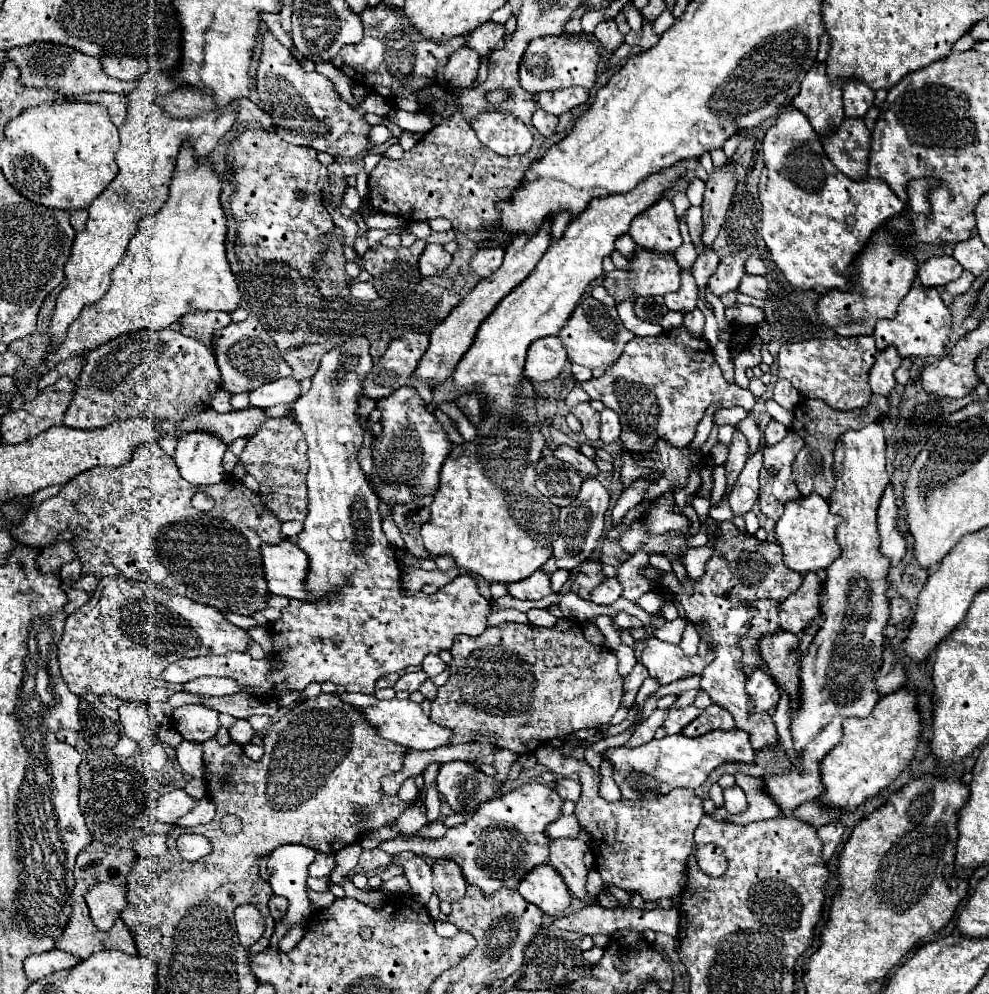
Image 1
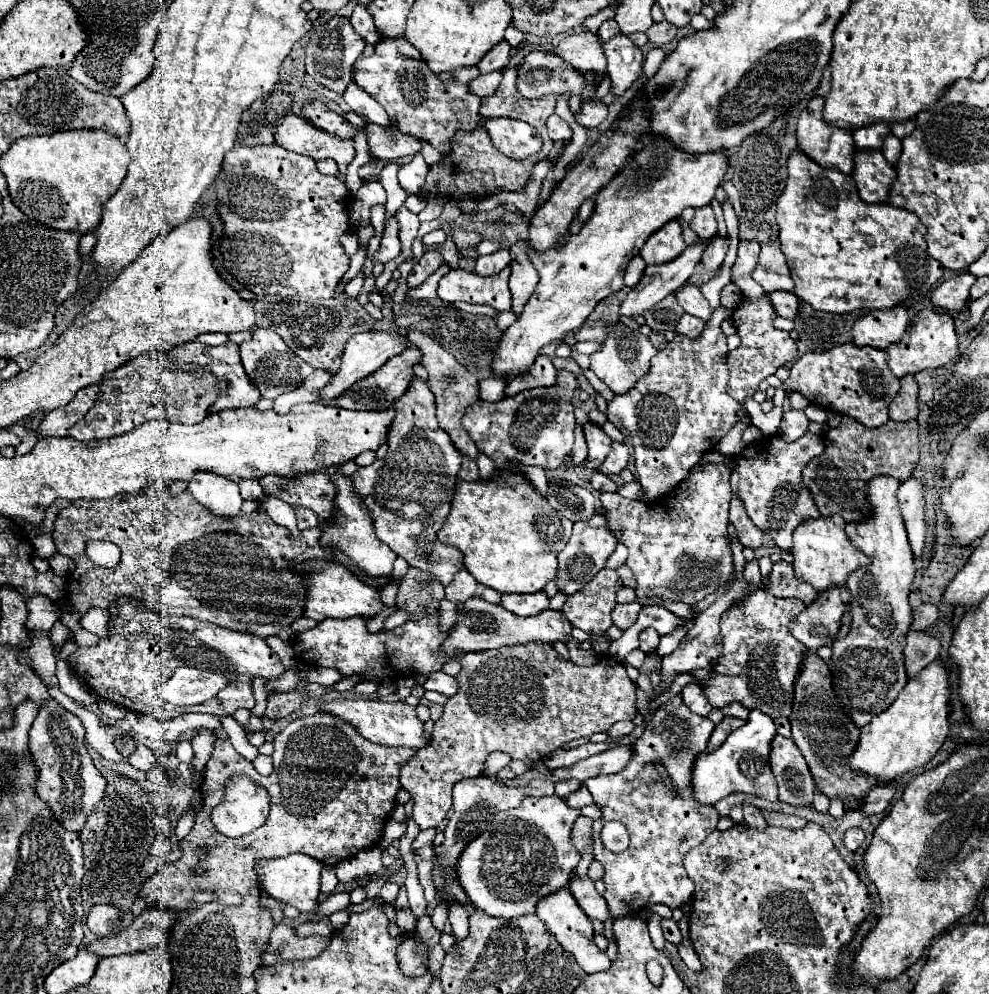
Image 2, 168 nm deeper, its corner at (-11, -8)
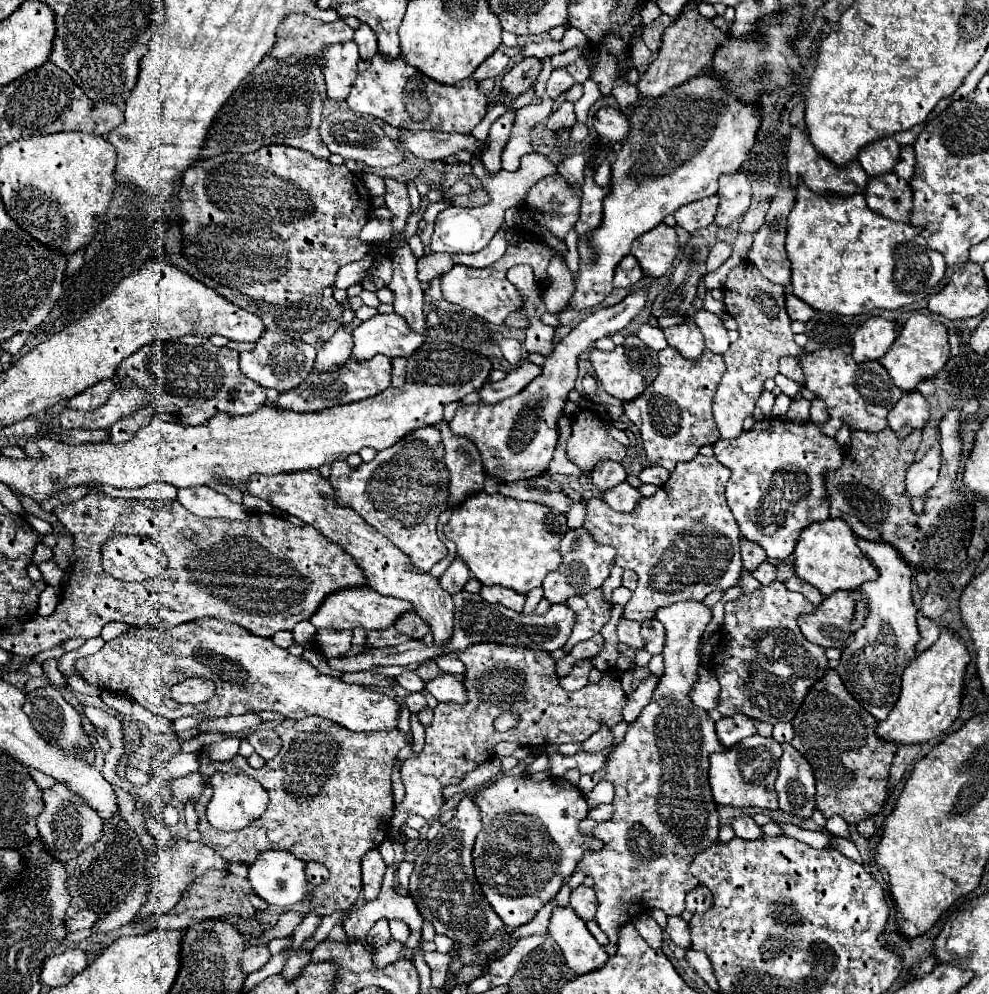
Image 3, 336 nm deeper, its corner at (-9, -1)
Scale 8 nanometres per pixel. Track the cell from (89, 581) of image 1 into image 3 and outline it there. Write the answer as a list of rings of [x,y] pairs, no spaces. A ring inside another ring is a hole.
[[[111,621],[111,623],[107,623],[107,625],[103,625],[103,629],[101,629],[101,639],[103,641],[109,641],[109,639],[113,639],[113,637],[117,637],[119,633],[125,633],[129,629],[129,625],[127,623],[119,623],[119,621]]]

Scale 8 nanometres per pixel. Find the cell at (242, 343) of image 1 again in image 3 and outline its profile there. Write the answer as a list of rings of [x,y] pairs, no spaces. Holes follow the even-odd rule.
[[[265,331],[257,341],[253,351],[243,351],[239,355],[239,363],[243,373],[253,379],[255,383],[263,387],[273,387],[279,393],[295,389],[309,373],[311,373],[311,363],[315,363],[315,347],[295,341],[283,331]]]

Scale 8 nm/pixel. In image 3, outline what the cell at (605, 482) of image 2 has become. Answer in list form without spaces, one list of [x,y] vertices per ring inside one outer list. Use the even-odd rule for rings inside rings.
[[[619,483],[611,489],[605,489],[601,495],[615,511],[631,511],[635,507],[635,503],[641,499],[641,493],[631,487],[629,483]]]

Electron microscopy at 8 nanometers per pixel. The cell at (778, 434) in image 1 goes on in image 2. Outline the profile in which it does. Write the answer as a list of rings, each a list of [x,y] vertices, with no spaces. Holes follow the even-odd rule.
[[[803,410],[783,412],[783,422],[781,422],[781,428],[779,428],[779,436],[785,438],[785,442],[793,442],[807,432],[807,426],[809,426],[809,418],[805,416]]]

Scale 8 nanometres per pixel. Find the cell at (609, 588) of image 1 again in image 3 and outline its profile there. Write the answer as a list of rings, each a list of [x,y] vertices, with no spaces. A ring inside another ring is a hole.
[[[623,615],[617,621],[617,637],[619,637],[619,641],[631,645],[633,649],[643,647],[643,639],[639,637],[639,629],[641,629],[641,623],[637,623],[633,619],[627,619]]]

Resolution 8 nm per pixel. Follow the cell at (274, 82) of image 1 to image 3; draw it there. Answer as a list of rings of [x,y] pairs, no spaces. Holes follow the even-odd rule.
[[[399,129],[397,143],[409,149],[413,155],[423,159],[443,159],[455,155],[457,151],[465,149],[473,155],[479,155],[485,143],[477,143],[469,135],[449,135],[449,133],[435,133],[435,131],[409,131]]]

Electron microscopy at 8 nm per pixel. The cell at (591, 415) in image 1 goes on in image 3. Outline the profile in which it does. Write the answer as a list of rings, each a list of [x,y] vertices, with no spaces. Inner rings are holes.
[[[587,409],[577,411],[573,419],[573,433],[567,441],[567,457],[575,465],[591,471],[593,465],[601,459],[623,461],[625,451],[627,449],[605,431],[597,415]]]

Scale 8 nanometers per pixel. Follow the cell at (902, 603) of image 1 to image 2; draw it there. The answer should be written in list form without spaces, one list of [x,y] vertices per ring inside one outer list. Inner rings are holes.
[[[921,604],[913,610],[913,630],[927,630],[939,618],[939,608],[935,604]]]

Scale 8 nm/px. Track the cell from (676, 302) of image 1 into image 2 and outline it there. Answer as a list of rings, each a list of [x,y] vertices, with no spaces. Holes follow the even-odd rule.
[[[683,314],[683,318],[681,318],[679,324],[675,326],[675,332],[677,332],[677,334],[683,334],[683,336],[687,336],[687,338],[691,338],[691,340],[695,340],[695,338],[699,338],[699,334],[703,332],[703,328],[705,328],[705,324],[703,324],[699,318],[691,318],[689,314]]]

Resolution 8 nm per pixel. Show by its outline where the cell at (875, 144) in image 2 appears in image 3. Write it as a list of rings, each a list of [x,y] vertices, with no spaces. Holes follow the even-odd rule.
[[[881,137],[859,149],[859,163],[867,175],[879,175],[893,169],[895,159],[899,157],[899,143],[893,137]]]

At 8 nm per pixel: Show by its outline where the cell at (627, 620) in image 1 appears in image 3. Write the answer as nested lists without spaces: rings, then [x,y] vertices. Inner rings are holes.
[[[647,619],[641,623],[641,637],[645,641],[643,649],[651,655],[657,655],[663,651],[663,639],[665,639],[665,631],[663,625],[657,619]]]

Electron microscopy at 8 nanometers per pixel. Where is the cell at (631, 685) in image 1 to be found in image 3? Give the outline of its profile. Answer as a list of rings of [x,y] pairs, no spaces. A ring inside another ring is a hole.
[[[601,725],[599,731],[595,731],[585,743],[583,743],[583,751],[597,751],[597,749],[603,749],[607,745],[611,745],[613,741],[613,733],[607,725]]]

